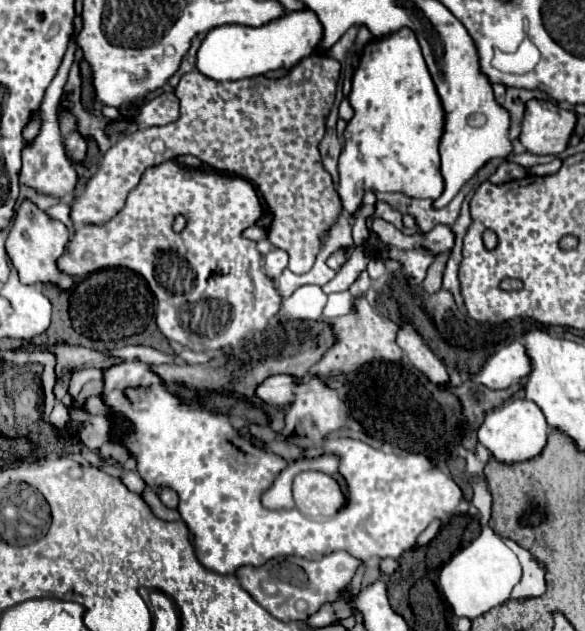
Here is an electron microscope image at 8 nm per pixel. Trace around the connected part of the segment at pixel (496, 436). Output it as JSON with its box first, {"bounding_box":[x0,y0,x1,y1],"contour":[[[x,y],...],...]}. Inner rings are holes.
{"bounding_box":[479,398,549,462],"contour":[[[515,398],[503,408],[497,408],[489,412],[479,428],[479,442],[499,460],[499,462],[523,462],[529,458],[535,458],[545,448],[549,434],[549,424],[545,420],[545,414],[535,402],[529,402],[527,398]]]}

